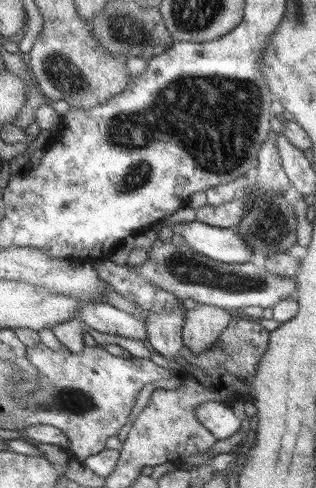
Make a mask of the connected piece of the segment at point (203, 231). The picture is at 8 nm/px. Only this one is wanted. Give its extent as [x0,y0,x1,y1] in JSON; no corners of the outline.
[174,220,254,264]

